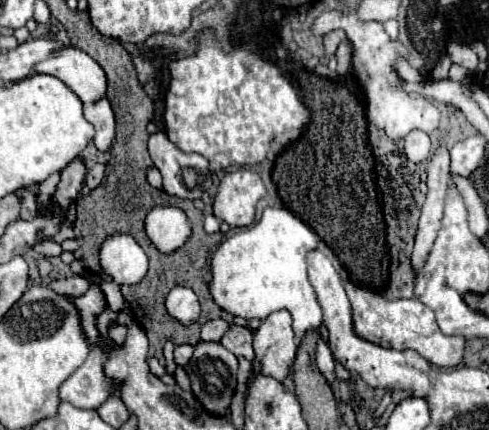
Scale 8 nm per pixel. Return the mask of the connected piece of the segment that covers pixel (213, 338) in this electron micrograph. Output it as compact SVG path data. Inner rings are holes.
M214 319L214 321L208 321L206 325L202 325L202 333L200 333L200 341L206 341L206 343L220 343L222 335L228 331L228 323L224 319Z

